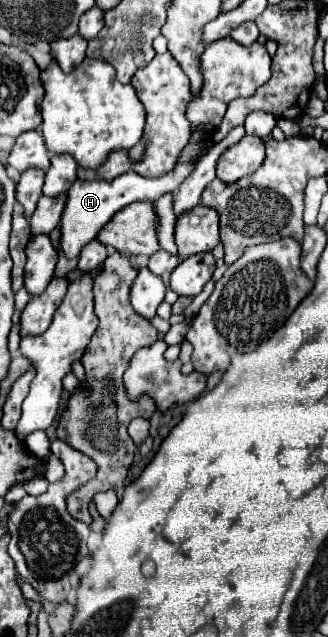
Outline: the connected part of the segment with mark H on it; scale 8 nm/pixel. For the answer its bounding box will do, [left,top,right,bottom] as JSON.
[60,141,212,259]

